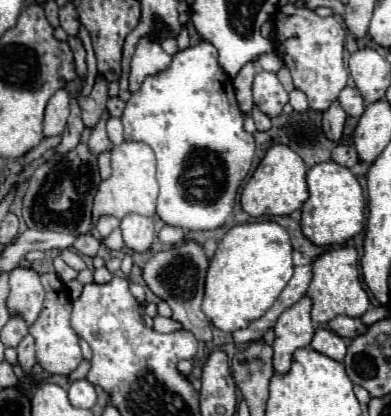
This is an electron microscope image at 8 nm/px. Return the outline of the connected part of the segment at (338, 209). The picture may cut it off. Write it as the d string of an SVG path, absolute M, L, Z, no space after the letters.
M334 161L318 163L308 171L306 183L310 189L310 197L302 205L302 221L300 221L306 239L310 239L314 245L334 245L334 243L342 245L364 229L362 187L348 167L338 165Z

